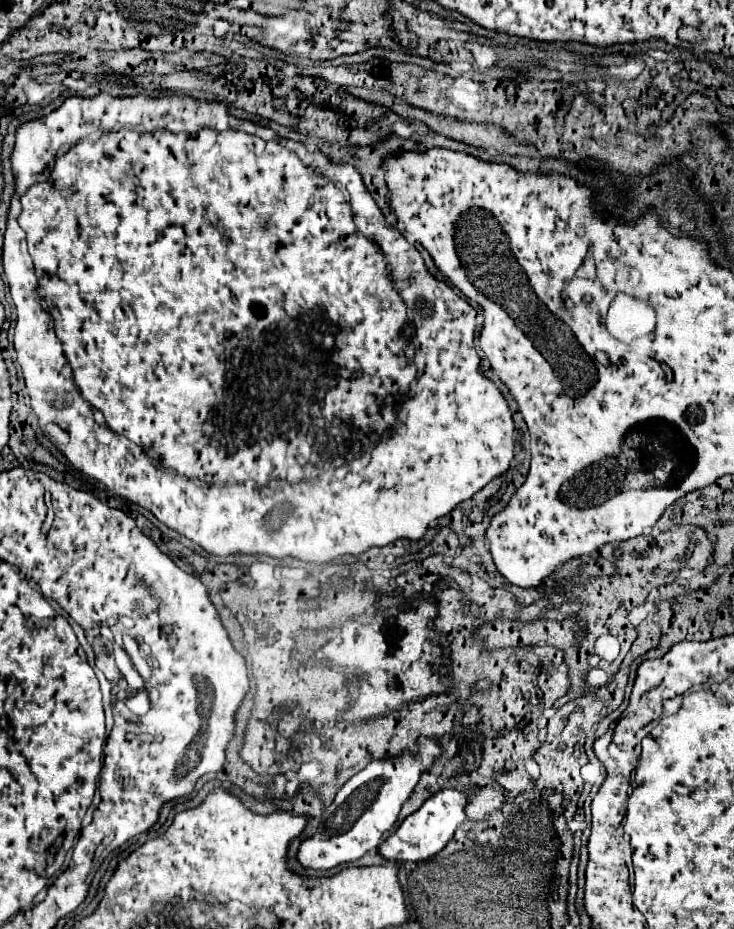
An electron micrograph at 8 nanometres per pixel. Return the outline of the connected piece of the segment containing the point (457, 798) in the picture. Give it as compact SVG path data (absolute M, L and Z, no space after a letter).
M455 789L439 791L437 795L429 797L419 811L409 815L399 825L399 829L377 847L377 853L387 861L403 861L403 863L419 863L433 857L447 845L455 829L465 821L465 805L467 805L467 795L463 795L461 791Z

